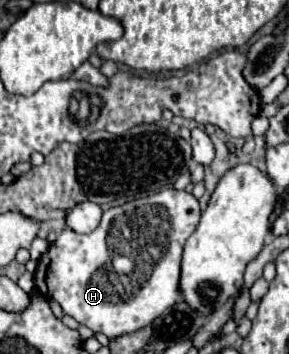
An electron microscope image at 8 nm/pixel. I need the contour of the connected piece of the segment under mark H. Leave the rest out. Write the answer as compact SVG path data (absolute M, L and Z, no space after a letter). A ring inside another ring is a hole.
M175 188L157 192L157 194L153 194L153 196L145 198L145 200L133 200L133 202L127 202L127 204L123 204L123 206L115 206L115 208L103 212L103 220L101 220L101 224L99 224L93 232L89 232L89 234L77 234L77 232L73 232L71 228L65 228L65 230L57 236L57 240L49 246L49 250L47 250L47 252L43 254L43 258L39 260L39 266L37 266L37 272L35 272L35 288L37 288L43 296L55 298L55 300L61 304L63 312L69 314L69 316L73 316L79 324L91 328L93 332L103 332L107 338L121 336L121 334L125 334L125 332L135 332L137 328L145 328L145 324L151 324L157 316L161 316L167 308L171 308L171 306L181 298L181 294L179 294L181 252L183 252L183 246L185 246L187 238L189 238L189 236L193 234L193 230L197 228L199 218L201 218L201 210L199 210L197 198L195 198L193 194L189 194L189 192L185 192L185 190L175 190ZM149 262L155 262L151 274L147 274Z

